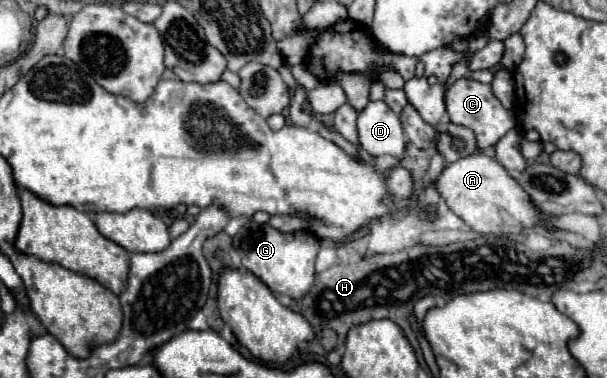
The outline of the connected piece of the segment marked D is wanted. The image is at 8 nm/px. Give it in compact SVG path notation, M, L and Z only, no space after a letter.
M369 102L367 108L357 118L357 128L359 128L359 142L361 142L363 150L369 152L371 156L389 154L393 158L403 158L403 154L405 154L405 138L403 138L401 120L391 108L387 108L385 102Z

